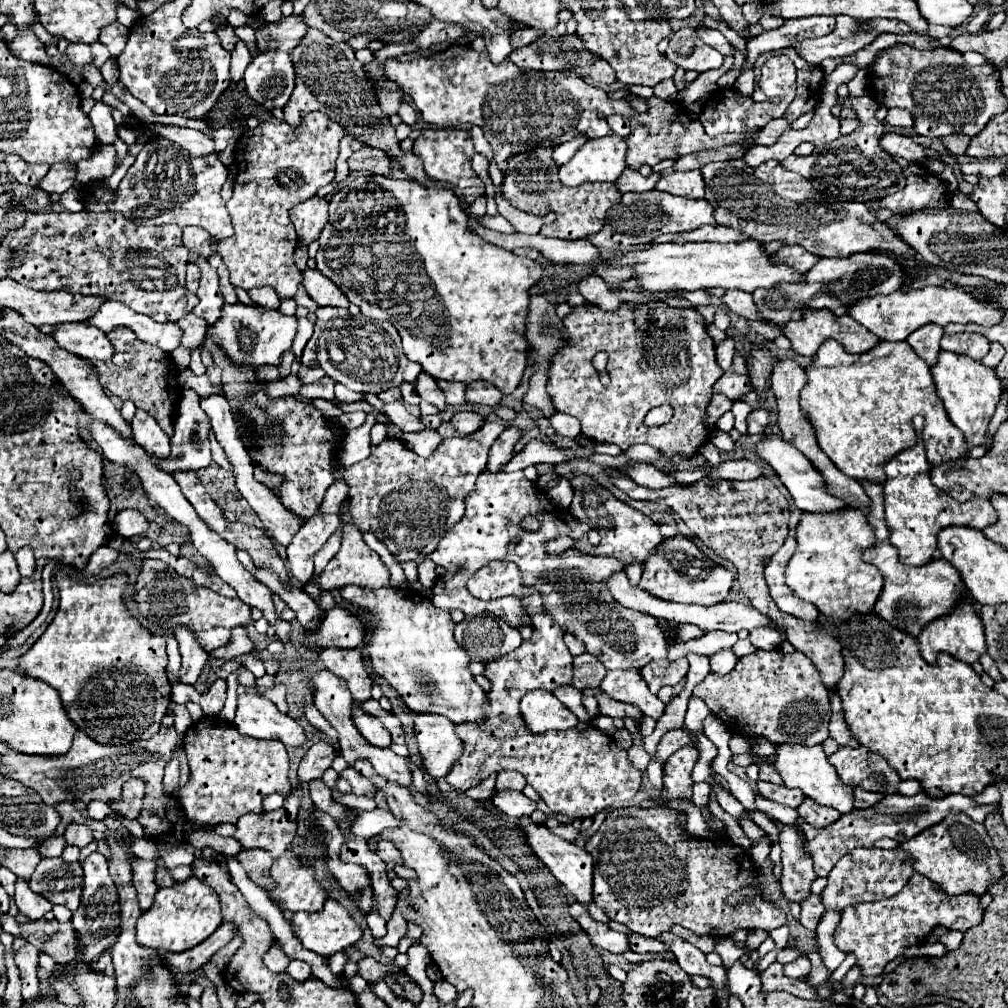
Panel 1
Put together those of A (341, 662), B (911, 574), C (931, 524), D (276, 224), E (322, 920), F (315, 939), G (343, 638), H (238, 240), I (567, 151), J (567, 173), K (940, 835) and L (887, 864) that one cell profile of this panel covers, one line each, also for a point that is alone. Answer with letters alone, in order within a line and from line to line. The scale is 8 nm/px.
A
B
C
D H
E F
G
I
J
K
L

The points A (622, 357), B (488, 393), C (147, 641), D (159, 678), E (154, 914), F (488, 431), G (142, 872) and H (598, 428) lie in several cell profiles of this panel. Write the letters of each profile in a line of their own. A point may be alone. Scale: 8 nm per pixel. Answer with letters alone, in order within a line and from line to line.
A H
B
C D
E
F
G

